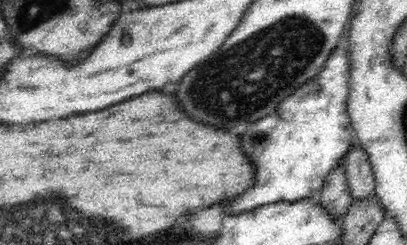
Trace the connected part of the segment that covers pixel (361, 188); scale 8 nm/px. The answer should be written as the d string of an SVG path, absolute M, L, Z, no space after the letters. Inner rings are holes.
M361 145L353 146L340 164L344 166L344 171L346 171L347 183L353 200L374 195L374 169L370 165L370 157Z

